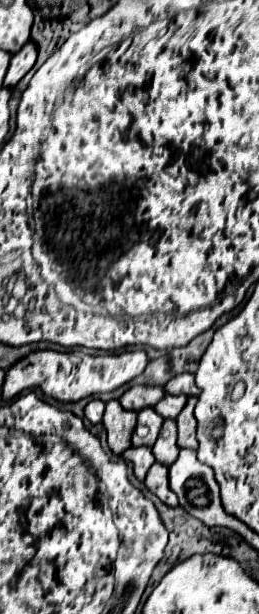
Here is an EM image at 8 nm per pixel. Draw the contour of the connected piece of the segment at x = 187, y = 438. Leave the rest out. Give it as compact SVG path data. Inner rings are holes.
M189 397L183 411L177 417L177 425L179 425L179 439L177 445L179 447L189 447L189 449L197 449L197 439L195 439L195 417L193 417L193 409L195 409L197 397Z

